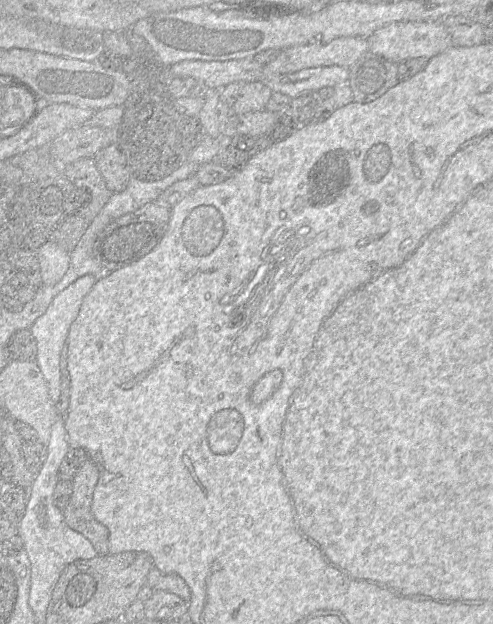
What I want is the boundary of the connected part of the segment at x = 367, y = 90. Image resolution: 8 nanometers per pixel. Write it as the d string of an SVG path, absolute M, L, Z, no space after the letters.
M366 53L349 69L348 85L353 101L369 103L399 83L398 64Z

